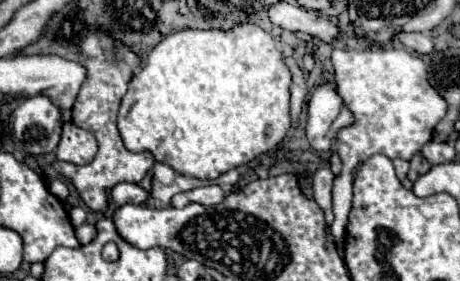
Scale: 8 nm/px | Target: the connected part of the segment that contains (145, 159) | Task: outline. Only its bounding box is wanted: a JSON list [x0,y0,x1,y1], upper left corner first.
[53,32,155,210]

